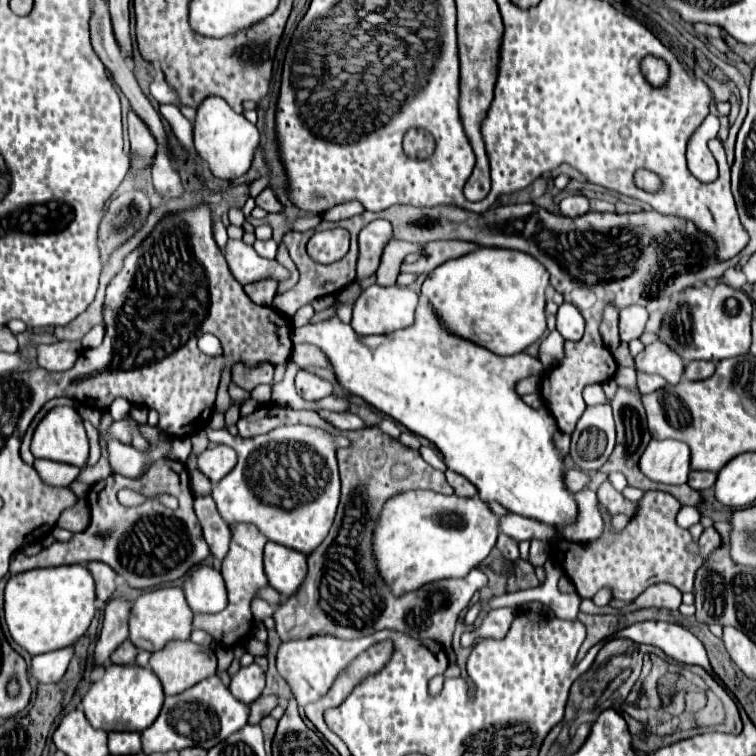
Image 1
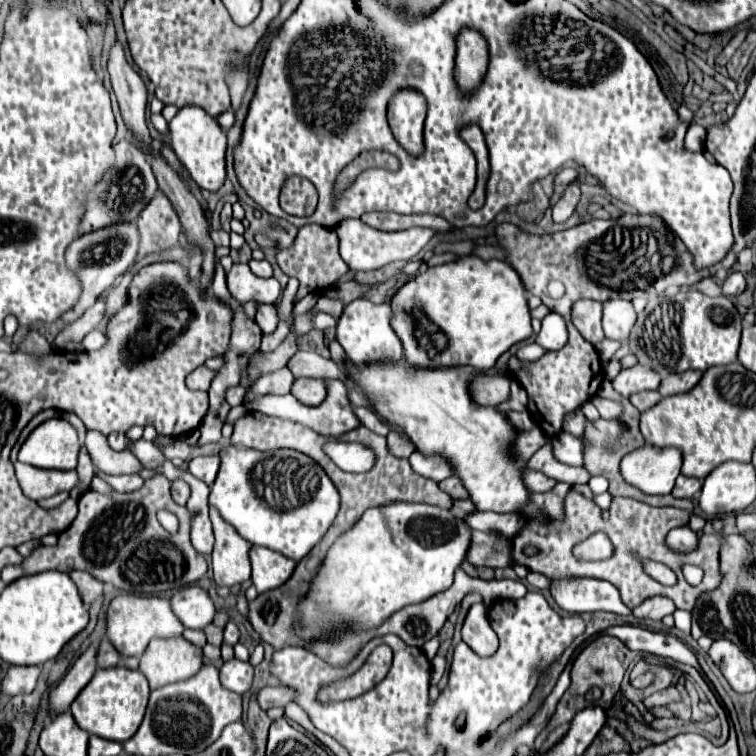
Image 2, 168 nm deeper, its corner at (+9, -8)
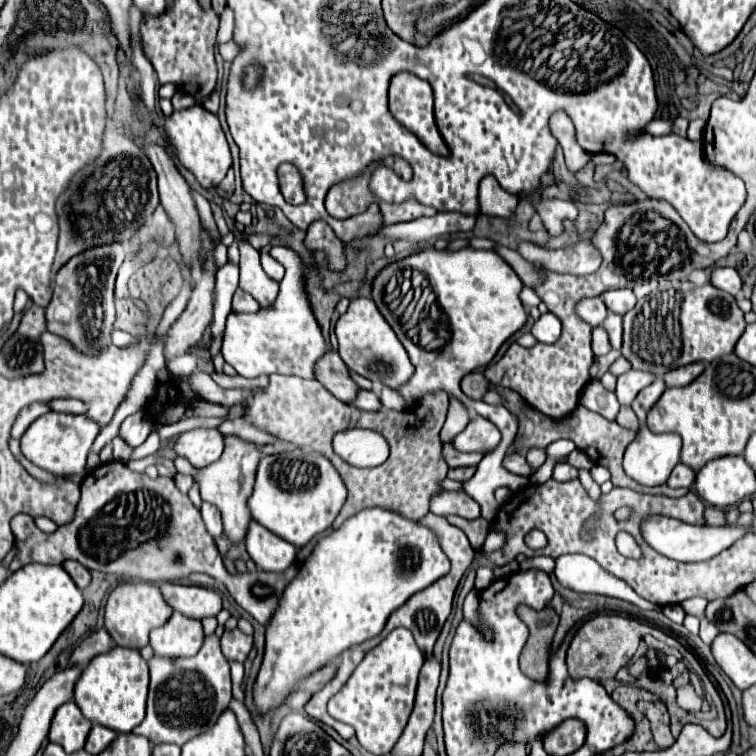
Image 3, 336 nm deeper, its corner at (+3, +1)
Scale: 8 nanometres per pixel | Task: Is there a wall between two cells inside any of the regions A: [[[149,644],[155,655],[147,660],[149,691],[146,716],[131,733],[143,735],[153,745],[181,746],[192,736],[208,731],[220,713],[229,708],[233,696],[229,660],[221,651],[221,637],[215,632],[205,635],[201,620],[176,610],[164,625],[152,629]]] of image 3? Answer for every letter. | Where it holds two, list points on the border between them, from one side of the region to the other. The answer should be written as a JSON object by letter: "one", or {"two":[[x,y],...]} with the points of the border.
{"A":{"two":[[205,635],[203,643],[194,654],[182,657],[166,657],[155,654]]}}

